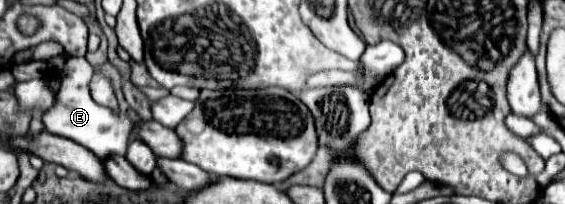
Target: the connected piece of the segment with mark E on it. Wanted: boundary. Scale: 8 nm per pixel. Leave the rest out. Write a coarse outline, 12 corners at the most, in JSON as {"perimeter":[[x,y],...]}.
{"perimeter":[[85,57],[65,63],[49,133],[99,159],[125,155],[131,121],[99,107]]}

